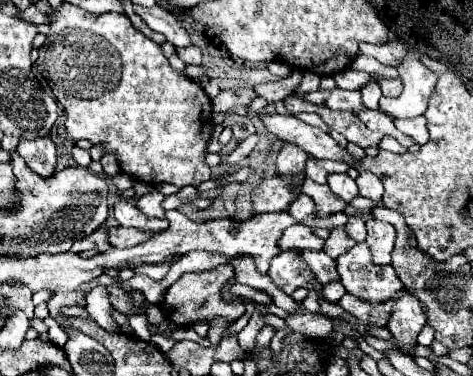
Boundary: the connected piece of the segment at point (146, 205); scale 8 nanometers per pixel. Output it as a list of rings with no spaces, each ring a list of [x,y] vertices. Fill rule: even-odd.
[[[151,191],[137,199],[137,205],[141,205],[141,211],[147,217],[165,217],[165,209],[161,203],[163,203],[163,195],[159,191]]]

